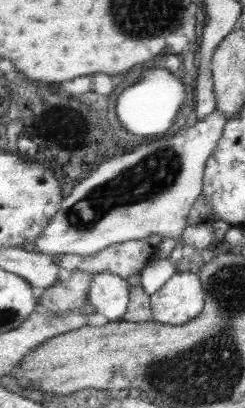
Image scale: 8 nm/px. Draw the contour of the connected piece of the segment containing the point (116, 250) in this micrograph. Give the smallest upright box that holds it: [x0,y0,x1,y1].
[55,235,161,279]

